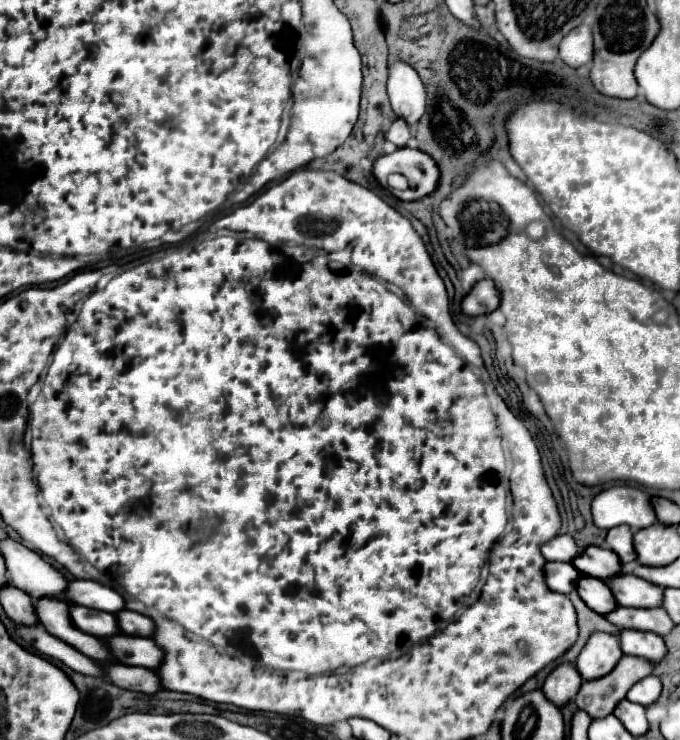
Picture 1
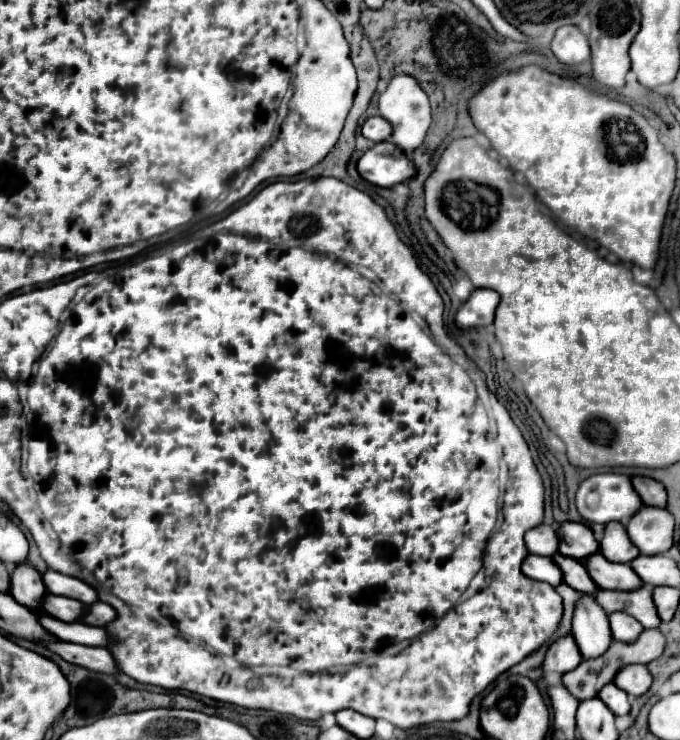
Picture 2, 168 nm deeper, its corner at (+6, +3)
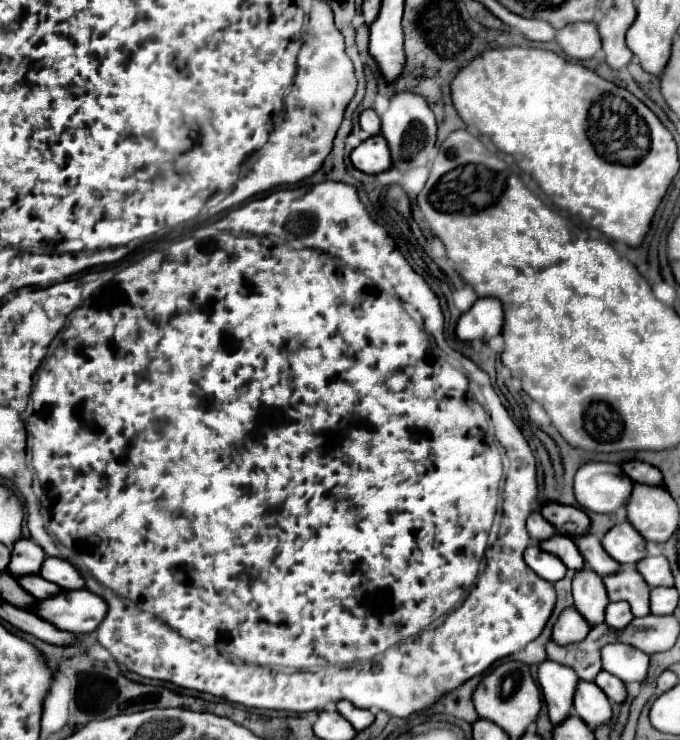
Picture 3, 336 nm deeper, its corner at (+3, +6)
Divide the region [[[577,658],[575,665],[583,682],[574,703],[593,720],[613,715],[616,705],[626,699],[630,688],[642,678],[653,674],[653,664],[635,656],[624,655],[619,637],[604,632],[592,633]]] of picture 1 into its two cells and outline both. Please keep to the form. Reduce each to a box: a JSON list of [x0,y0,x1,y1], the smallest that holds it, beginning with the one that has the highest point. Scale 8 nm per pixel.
[[575,632,622,681],[574,656,653,720]]

